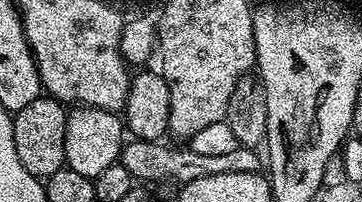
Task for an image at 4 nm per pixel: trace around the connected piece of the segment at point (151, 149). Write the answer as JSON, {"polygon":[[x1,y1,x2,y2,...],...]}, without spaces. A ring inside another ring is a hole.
{"polygon":[[131,138,124,141,123,151,119,153,119,163,129,171,129,176,139,184,147,184,143,182,179,182,178,184,186,184,193,180,201,180,205,176,217,176,218,174,228,174,229,172,245,172,246,174,257,174,264,169,265,162,261,157,258,149,250,146,235,145,233,152,225,152,222,156,197,156,197,152,193,152,186,145,175,144,179,146,166,146,166,141,160,140,141,140,140,138]]}

